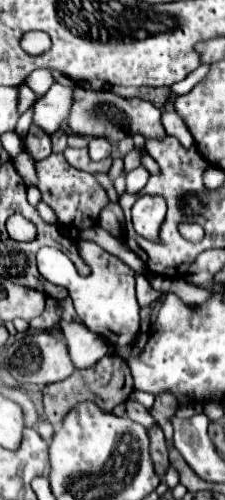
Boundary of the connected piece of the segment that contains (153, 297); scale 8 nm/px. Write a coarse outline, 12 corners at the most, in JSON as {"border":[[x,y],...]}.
{"border":[[137,275],[137,299],[149,305],[161,297],[151,289],[145,275]]}

